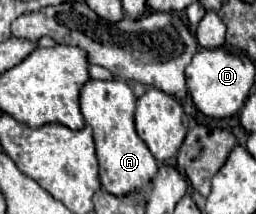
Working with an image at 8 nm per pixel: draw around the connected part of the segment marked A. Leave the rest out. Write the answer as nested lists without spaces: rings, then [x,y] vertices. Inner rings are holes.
[[[89,80],[81,90],[81,112],[85,124],[93,128],[93,138],[97,146],[99,180],[101,186],[113,196],[127,196],[129,192],[143,188],[153,180],[159,168],[155,156],[135,132],[135,102],[137,98],[125,80]]]

